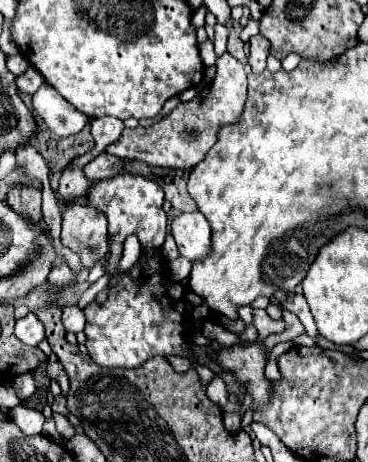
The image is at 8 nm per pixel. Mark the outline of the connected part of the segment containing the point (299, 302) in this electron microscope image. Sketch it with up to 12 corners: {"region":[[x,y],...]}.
{"region":[[290,293],[282,307],[296,313],[306,335],[318,341],[318,331],[304,295]]}

